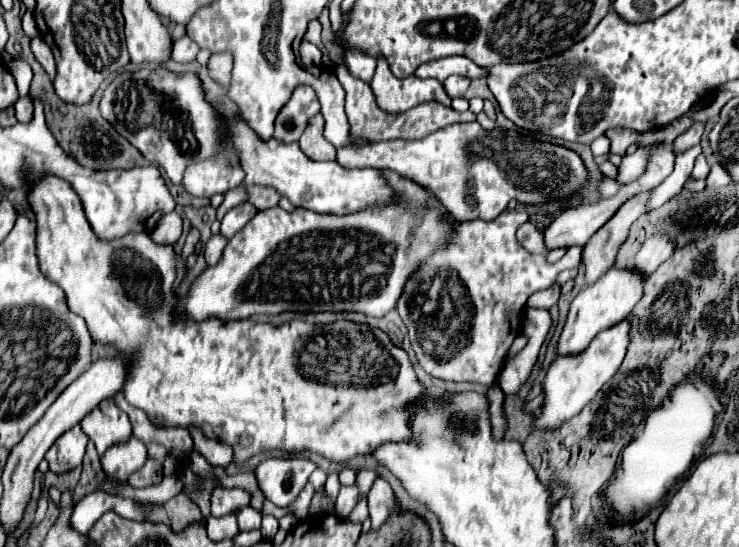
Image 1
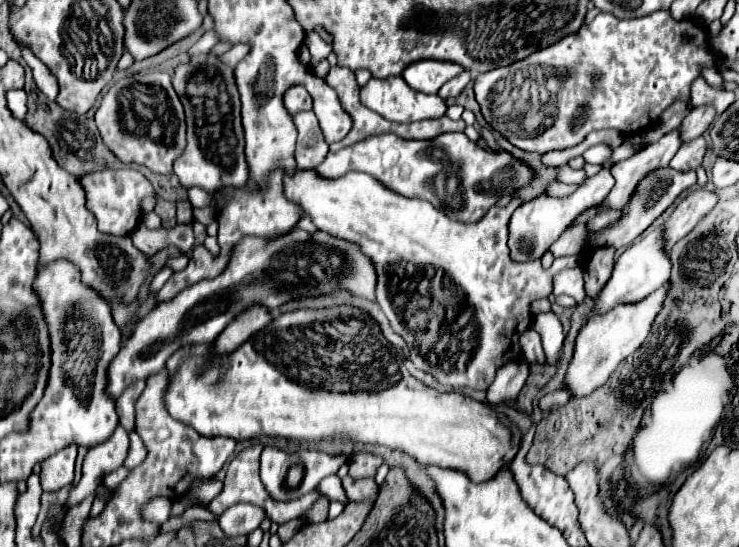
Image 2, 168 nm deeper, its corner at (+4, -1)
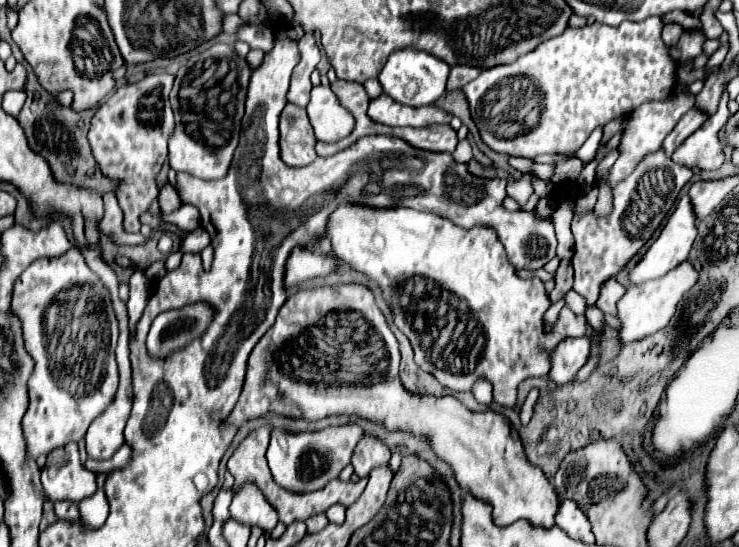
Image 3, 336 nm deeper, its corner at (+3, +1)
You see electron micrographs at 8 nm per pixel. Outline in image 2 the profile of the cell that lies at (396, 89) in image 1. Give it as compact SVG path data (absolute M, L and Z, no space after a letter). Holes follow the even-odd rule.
M371 78L361 88L361 102L385 120L409 124L417 120L441 118L447 110L439 96L413 94L401 80L375 80Z

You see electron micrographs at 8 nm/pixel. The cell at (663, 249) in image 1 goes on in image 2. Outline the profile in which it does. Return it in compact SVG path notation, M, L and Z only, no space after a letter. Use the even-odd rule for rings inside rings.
M703 188L691 190L665 222L665 248L669 250L681 238L685 238L699 224L699 220L713 210L717 202L719 196L715 192L707 192Z

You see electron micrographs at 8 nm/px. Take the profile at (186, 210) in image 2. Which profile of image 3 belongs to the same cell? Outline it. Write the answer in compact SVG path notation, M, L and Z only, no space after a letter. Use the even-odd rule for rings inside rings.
M166 184L166 186L160 190L158 200L160 200L162 214L172 214L172 212L176 212L176 210L182 206L182 202L180 202L180 198L178 198L178 194L176 194L176 188L174 188L172 184Z

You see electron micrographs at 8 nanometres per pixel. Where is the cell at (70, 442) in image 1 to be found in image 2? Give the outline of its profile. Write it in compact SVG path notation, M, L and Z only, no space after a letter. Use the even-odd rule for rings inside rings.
M71 444L65 450L53 454L53 458L41 462L41 488L45 492L57 492L63 486L73 484L75 456L77 456L77 446Z

